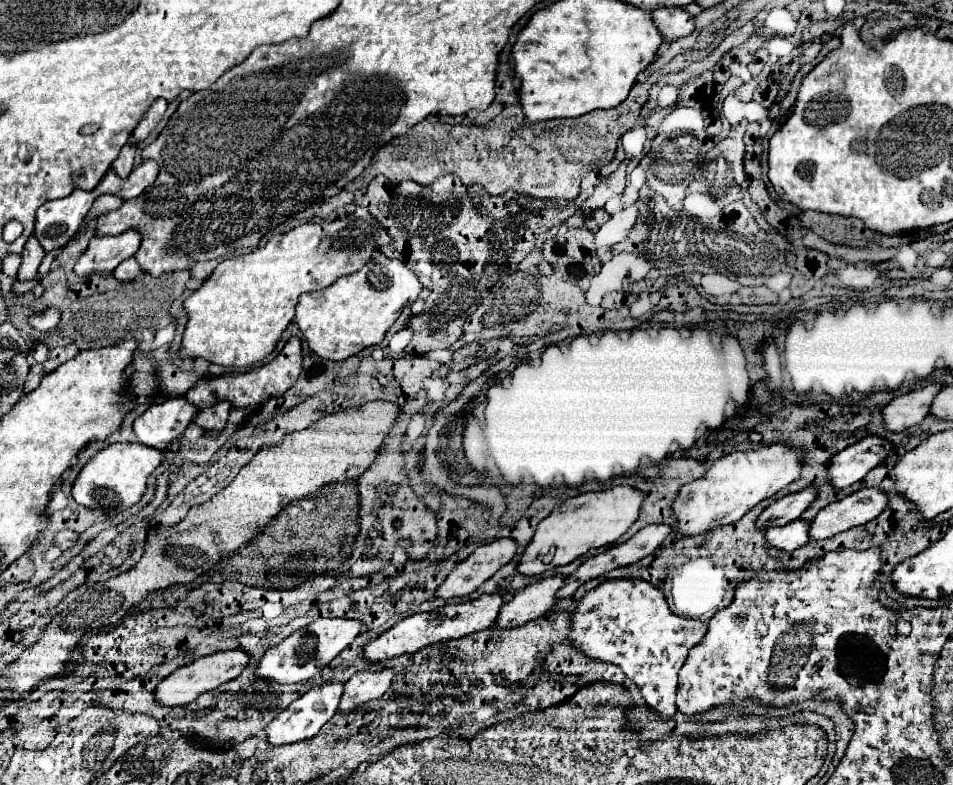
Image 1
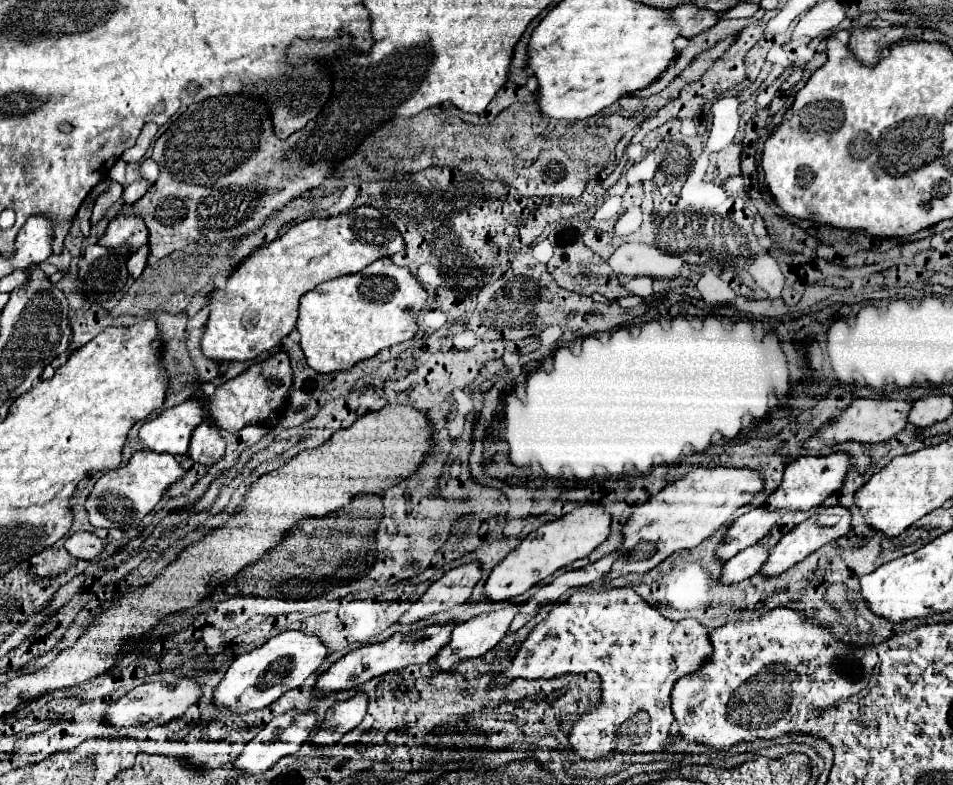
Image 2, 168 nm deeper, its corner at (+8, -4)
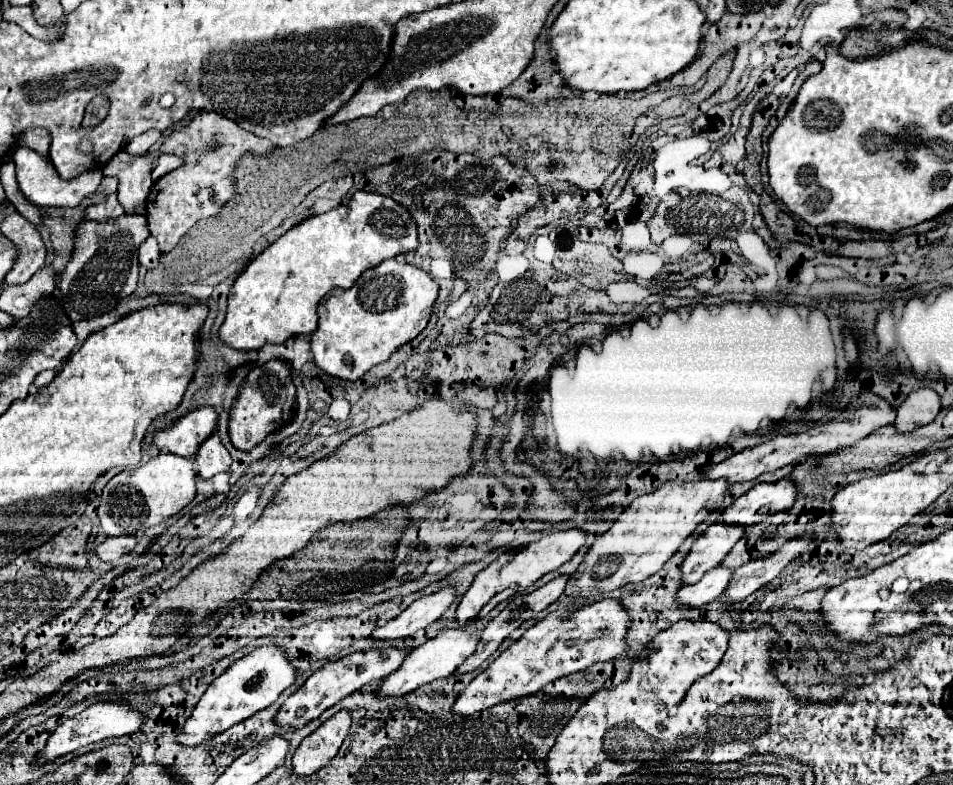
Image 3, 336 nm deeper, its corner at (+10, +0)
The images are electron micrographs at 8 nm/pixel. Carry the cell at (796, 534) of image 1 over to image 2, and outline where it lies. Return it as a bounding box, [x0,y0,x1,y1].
[720,542,768,584]

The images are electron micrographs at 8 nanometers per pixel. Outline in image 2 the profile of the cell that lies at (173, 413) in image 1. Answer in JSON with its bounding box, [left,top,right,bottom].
[138,400,202,454]

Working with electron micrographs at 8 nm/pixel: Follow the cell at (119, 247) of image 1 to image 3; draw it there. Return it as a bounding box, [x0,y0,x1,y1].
[102,150,154,214]

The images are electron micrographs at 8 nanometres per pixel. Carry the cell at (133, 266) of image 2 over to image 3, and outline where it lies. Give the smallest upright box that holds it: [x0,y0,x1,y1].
[138,236,162,268]

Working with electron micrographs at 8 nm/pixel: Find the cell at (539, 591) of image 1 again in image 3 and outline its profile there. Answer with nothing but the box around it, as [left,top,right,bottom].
[376,628,480,696]

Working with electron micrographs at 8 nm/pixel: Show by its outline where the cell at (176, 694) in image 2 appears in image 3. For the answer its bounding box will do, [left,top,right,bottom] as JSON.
[36,702,142,766]

